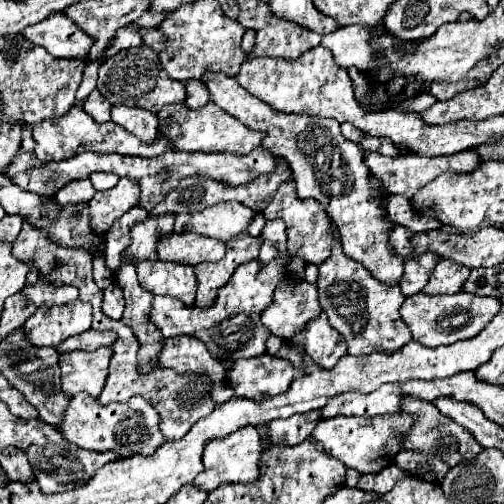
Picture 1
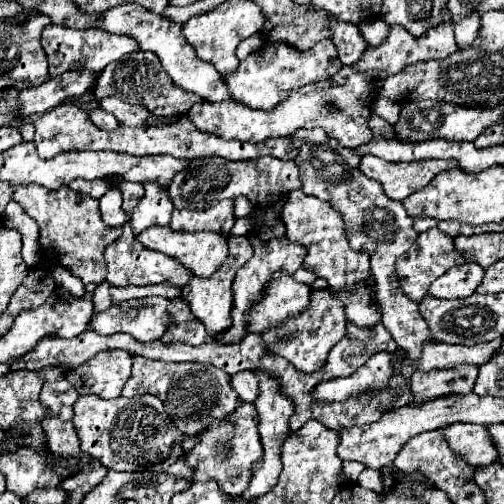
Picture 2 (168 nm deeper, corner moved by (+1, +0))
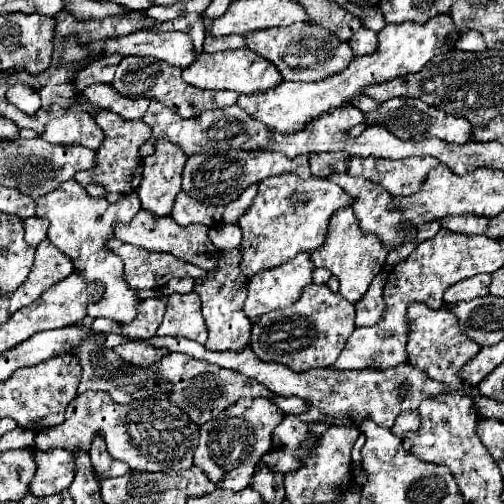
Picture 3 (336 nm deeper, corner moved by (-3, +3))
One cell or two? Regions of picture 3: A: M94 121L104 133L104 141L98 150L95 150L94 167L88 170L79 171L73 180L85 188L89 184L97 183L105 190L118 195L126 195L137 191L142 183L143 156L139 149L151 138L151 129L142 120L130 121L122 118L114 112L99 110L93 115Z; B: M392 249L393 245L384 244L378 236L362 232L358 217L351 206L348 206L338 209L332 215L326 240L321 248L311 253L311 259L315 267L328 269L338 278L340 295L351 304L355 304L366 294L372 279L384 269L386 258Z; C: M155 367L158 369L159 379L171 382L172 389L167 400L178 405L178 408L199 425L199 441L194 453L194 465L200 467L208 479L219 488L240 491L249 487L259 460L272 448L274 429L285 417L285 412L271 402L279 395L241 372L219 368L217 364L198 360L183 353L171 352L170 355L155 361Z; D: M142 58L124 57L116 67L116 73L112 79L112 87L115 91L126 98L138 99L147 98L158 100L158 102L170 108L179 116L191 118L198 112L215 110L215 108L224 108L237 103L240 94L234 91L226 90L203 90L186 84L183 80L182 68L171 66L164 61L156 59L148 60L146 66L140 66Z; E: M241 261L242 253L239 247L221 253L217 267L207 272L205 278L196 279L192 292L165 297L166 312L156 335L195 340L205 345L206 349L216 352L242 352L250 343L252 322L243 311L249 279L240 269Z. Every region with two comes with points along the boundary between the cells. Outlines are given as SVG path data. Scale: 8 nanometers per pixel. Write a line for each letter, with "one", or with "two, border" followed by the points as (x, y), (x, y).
A: one
B: one
C: two, border (270, 400), (261, 396), (241, 397), (226, 407), (216, 417), (208, 419), (199, 425)
D: one
E: two, border (193, 290), (200, 299), (200, 310), (207, 331), (205, 344)

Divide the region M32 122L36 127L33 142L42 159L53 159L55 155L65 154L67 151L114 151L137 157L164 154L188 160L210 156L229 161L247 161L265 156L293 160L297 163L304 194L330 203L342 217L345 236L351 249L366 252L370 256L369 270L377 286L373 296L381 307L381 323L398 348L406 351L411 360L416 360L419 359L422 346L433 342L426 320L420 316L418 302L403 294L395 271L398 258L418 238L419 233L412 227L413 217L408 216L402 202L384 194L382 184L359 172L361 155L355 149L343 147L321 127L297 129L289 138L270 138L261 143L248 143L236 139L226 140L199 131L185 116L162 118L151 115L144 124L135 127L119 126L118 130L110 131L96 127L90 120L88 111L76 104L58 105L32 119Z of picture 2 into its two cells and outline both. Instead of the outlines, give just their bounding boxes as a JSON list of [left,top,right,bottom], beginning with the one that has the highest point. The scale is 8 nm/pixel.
[[32,104,301,161],[291,127,433,360]]

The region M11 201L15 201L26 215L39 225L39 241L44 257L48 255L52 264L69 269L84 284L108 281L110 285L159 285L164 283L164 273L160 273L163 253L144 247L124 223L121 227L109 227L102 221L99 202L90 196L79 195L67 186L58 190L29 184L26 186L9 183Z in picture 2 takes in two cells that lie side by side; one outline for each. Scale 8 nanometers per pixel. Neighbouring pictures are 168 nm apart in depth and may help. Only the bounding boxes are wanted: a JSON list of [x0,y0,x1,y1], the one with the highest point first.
[[9,183,122,285],[105,225,164,285]]

